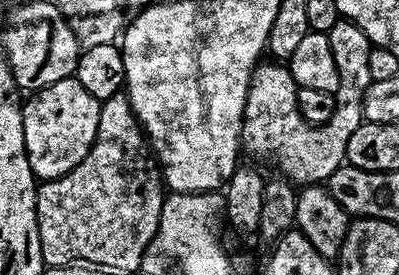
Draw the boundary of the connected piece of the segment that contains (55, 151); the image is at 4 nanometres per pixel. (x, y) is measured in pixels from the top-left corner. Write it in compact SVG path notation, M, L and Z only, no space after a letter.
M75 77L58 80L58 84L50 84L46 88L35 91L32 98L23 103L22 132L24 133L24 147L30 160L30 168L37 179L47 180L60 178L66 172L70 172L86 156L86 152L92 147L98 128L98 116L100 115L100 102L82 84L76 82Z

